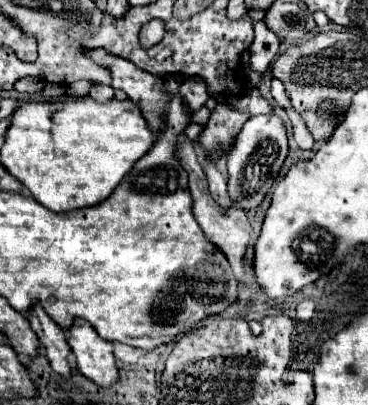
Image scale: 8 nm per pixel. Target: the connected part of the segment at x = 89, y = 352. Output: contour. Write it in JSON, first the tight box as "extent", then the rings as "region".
{"extent":[68,319,118,387],"region":[[[74,319],[74,323],[68,327],[68,345],[76,355],[78,371],[92,379],[96,385],[110,387],[118,379],[112,345],[102,341],[90,323]]]}

